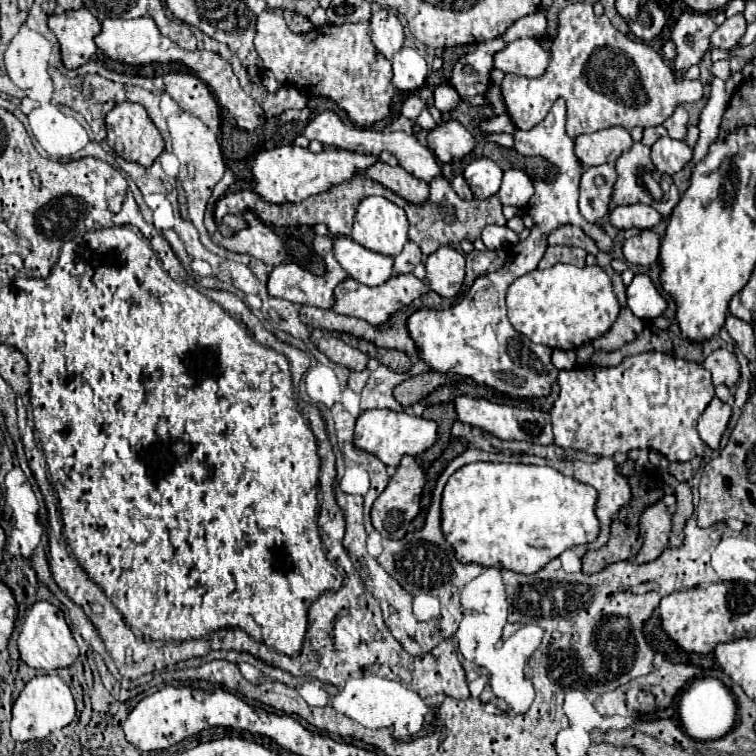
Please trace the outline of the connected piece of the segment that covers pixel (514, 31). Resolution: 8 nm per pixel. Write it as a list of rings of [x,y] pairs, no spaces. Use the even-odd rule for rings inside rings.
[[[534,12],[528,14],[520,20],[516,20],[508,30],[506,30],[506,42],[512,42],[516,38],[544,38],[546,36],[546,18],[544,12]]]

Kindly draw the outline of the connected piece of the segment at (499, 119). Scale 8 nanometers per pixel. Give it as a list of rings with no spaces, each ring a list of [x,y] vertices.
[[[502,114],[502,116],[492,116],[492,118],[484,118],[478,122],[478,128],[482,132],[514,132],[516,126],[510,122],[508,114]]]

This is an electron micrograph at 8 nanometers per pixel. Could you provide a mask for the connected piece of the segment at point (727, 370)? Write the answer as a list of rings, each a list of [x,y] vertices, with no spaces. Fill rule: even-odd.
[[[724,348],[714,350],[704,362],[702,366],[706,370],[710,370],[712,374],[712,384],[726,384],[728,388],[732,388],[738,380],[740,380],[740,364],[736,360],[734,352],[728,352]]]

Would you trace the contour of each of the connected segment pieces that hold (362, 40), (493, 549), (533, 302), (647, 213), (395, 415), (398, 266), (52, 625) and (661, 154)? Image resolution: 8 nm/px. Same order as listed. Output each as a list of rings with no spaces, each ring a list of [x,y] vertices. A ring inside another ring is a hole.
[[[264,10],[258,16],[256,24],[256,52],[264,60],[264,66],[276,76],[280,84],[294,84],[302,94],[308,98],[312,96],[326,96],[332,98],[340,108],[346,110],[349,119],[359,127],[369,127],[372,124],[384,119],[384,116],[390,112],[390,102],[396,92],[392,86],[392,68],[390,60],[386,60],[372,44],[370,38],[370,22],[358,22],[358,24],[326,24],[320,28],[314,28],[308,34],[294,34],[286,26],[286,20],[282,18],[280,12]]]
[[[474,462],[454,472],[444,488],[442,530],[462,564],[476,562],[482,566],[506,568],[522,574],[536,574],[550,560],[558,558],[566,548],[590,544],[598,538],[600,522],[594,512],[596,502],[598,490],[594,486],[578,482],[574,476],[564,476],[550,466]]]
[[[554,264],[546,270],[534,270],[520,278],[516,278],[506,292],[508,320],[510,324],[524,336],[528,336],[534,344],[550,346],[554,350],[578,350],[604,336],[620,314],[620,304],[614,294],[612,280],[600,266],[572,266],[572,264]]]
[[[634,204],[634,206],[616,206],[610,212],[610,224],[618,230],[628,230],[628,228],[654,228],[660,222],[660,214],[652,210],[650,206],[644,204]]]
[[[366,410],[356,420],[354,430],[354,446],[366,450],[380,458],[386,466],[396,468],[402,456],[418,456],[426,452],[438,438],[438,424],[434,420],[424,420],[418,416],[410,416],[406,412],[394,410]]]
[[[408,240],[406,246],[404,246],[404,250],[394,258],[394,270],[396,270],[398,274],[408,274],[408,272],[412,272],[420,262],[422,262],[422,252],[420,252],[418,244],[414,244],[412,240]]]
[[[36,602],[28,608],[20,628],[20,636],[18,636],[18,650],[20,650],[20,658],[30,668],[46,670],[46,672],[66,668],[78,658],[78,646],[64,620],[62,610],[52,606],[50,602]]]
[[[660,138],[652,146],[652,162],[662,174],[676,174],[692,160],[692,148],[674,138]]]

